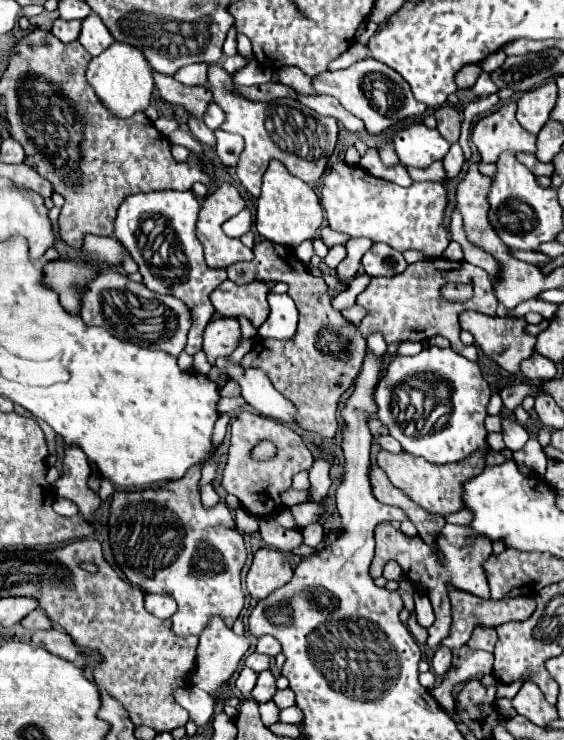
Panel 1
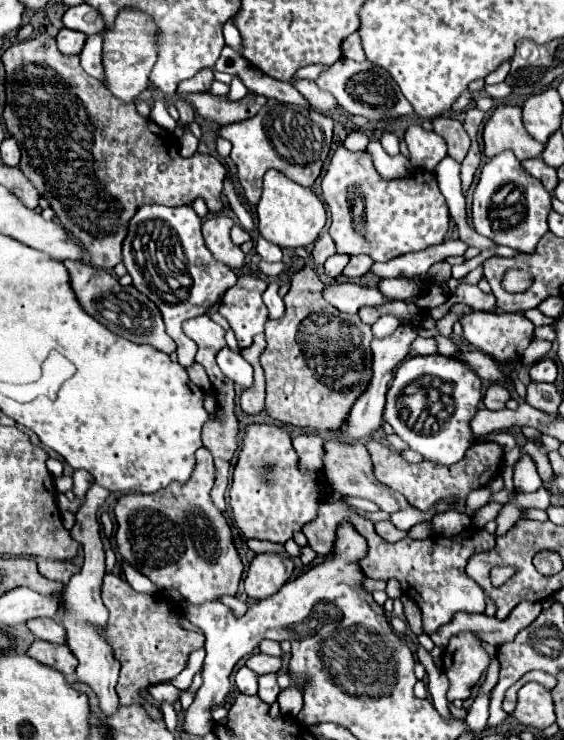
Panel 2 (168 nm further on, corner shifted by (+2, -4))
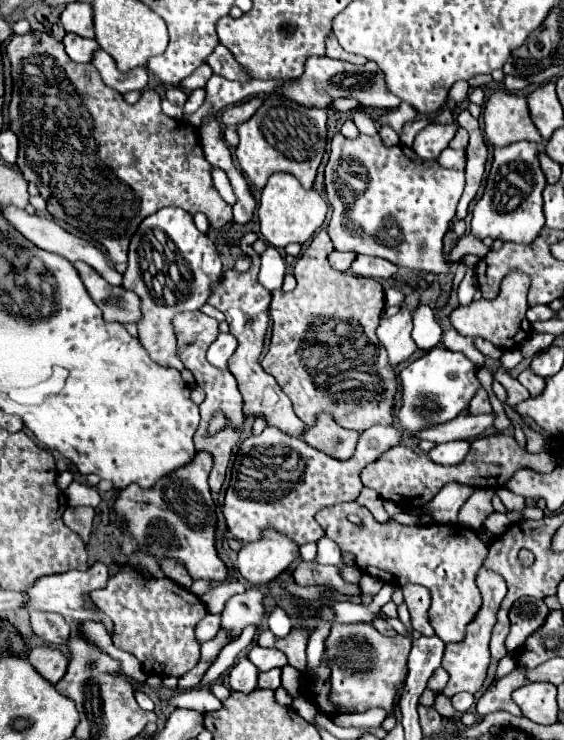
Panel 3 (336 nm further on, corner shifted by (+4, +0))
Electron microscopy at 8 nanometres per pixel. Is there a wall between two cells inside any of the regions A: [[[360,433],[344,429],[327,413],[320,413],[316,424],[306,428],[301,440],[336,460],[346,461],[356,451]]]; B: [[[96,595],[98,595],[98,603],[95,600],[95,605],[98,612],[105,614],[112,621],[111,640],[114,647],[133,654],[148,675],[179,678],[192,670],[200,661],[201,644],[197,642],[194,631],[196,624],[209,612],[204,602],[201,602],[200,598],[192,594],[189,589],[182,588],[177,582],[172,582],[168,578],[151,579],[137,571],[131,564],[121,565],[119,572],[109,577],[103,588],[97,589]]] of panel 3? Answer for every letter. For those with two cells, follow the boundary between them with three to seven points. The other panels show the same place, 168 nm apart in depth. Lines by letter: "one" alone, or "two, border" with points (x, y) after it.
A: one
B: one

